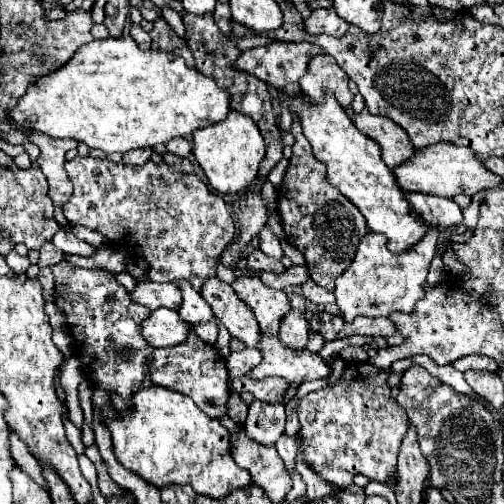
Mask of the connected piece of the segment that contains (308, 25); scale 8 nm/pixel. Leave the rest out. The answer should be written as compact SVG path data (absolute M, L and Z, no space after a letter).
M314 9L312 15L304 21L304 29L310 35L325 33L333 37L342 37L348 31L350 24L342 21L334 9Z

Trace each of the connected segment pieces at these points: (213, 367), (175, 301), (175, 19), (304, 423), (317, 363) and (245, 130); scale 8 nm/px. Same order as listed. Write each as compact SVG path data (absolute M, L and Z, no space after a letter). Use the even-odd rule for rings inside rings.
M192 327L188 331L188 337L184 343L152 351L148 375L154 385L170 387L178 393L188 395L208 417L226 415L226 401L230 397L230 389L228 389L228 373L226 373L224 357L218 353L218 349L214 345L204 343L194 333Z
M152 281L136 283L136 287L130 291L130 299L148 309L166 307L178 311L178 305L182 303L182 295L178 293L178 287L174 283L152 283Z
M164 5L164 7L162 7L162 17L174 27L174 31L176 31L180 37L184 37L184 25L182 25L182 17L180 17L178 11L174 11L172 7Z
M352 363L352 365L346 365L344 373L340 375L342 379L338 379L334 385L326 385L318 393L314 391L300 399L298 419L300 419L302 459L324 481L334 483L338 487L352 485L352 479L356 475L366 475L370 481L378 481L378 483L386 483L390 479L398 481L396 457L398 457L402 437L406 435L406 429L408 429L408 417L406 417L406 411L396 403L396 399L392 399L392 393L388 387L390 373L392 373L390 369L378 369L372 363L366 363L366 365Z
M262 333L260 341L256 343L256 349L262 353L262 361L248 373L254 379L276 375L286 381L304 383L312 379L322 379L330 373L328 365L316 353L308 349L296 351L296 349L284 347L278 335Z
M232 109L224 121L192 133L192 155L220 195L242 193L256 183L258 163L264 157L264 139L250 117Z

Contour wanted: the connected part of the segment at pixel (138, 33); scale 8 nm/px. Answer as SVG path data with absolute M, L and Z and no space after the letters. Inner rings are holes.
M131 25L130 35L138 43L138 47L142 49L142 51L148 51L150 49L150 35L140 27L140 25ZM134 31L134 34L133 32Z

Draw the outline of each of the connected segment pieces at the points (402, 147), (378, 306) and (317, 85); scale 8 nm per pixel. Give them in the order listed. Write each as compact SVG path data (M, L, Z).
M362 109L352 117L352 123L358 131L362 131L366 137L374 139L380 145L382 161L390 169L414 155L410 139L406 137L406 133L402 133L402 129L398 129L398 125L394 125L394 121L372 115L368 109Z
M428 225L428 233L424 235L424 239L420 239L408 251L396 255L388 251L386 237L376 235L372 231L366 233L358 245L352 265L336 279L334 295L344 321L354 321L360 315L378 317L378 315L390 315L394 311L410 313L414 309L414 303L422 299L424 293L422 285L426 283L430 261L436 255L436 241L438 241L438 229Z
M312 55L308 71L298 83L308 97L314 97L314 101L322 97L322 89L330 89L342 107L352 103L352 93L348 91L348 77L330 55Z

